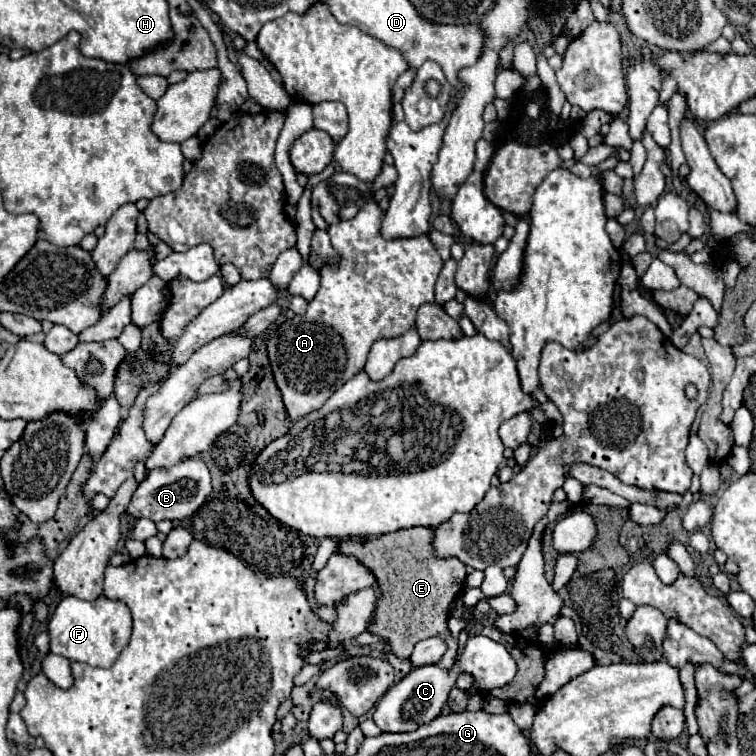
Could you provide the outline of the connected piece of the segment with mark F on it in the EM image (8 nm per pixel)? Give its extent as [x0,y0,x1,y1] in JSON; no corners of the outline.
[48,595,132,667]

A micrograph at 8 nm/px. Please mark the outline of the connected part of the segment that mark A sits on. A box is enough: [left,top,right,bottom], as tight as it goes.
[268,199,444,421]

